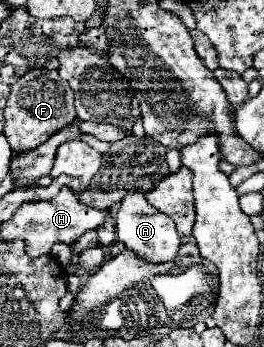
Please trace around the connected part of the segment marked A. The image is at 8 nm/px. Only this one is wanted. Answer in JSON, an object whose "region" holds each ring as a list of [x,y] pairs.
{"region":[[[134,192],[127,195],[119,205],[115,213],[115,229],[117,229],[117,239],[125,243],[127,249],[135,251],[137,255],[145,257],[151,263],[163,263],[163,261],[173,261],[179,253],[181,247],[181,235],[177,233],[177,227],[171,217],[159,213],[152,207],[142,192]]]}

